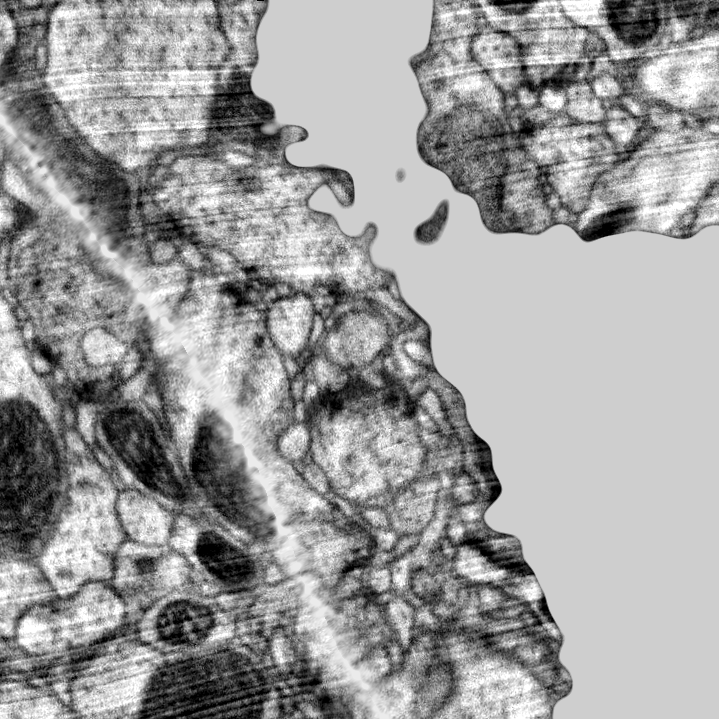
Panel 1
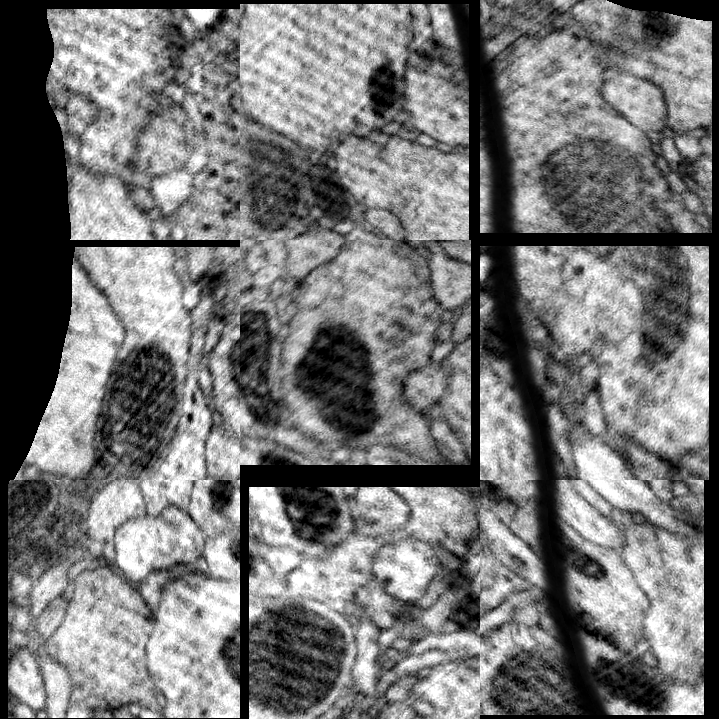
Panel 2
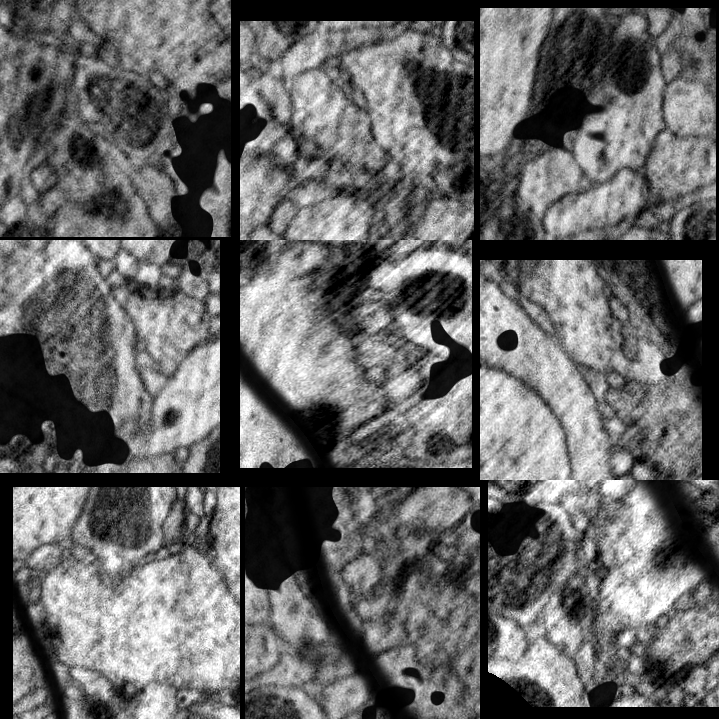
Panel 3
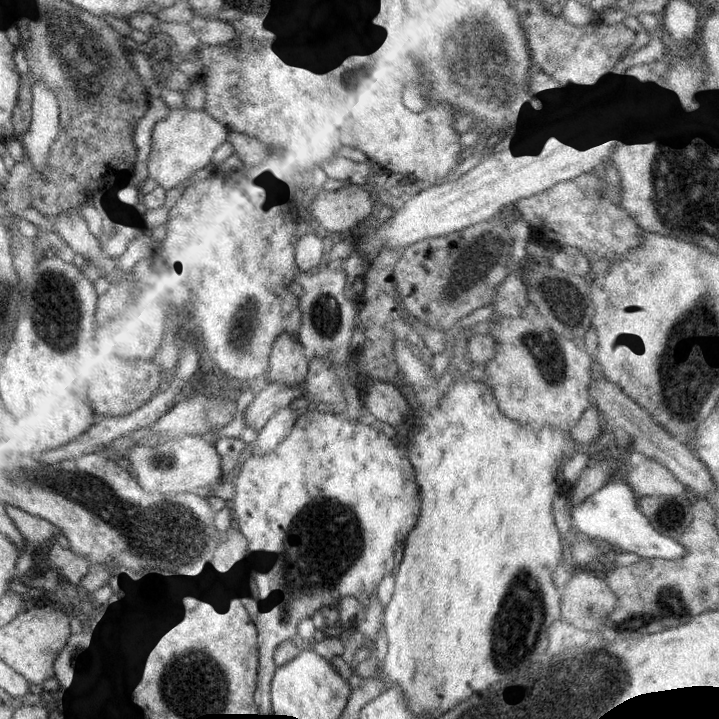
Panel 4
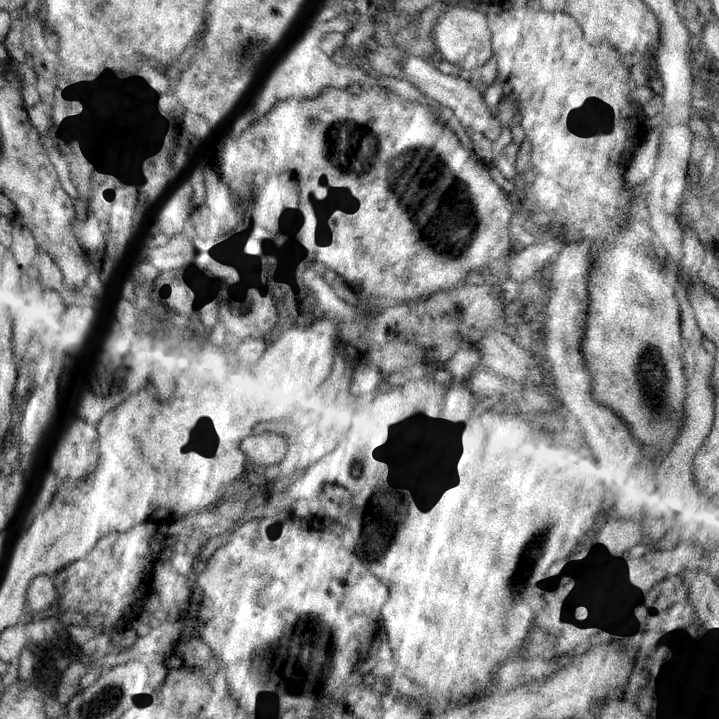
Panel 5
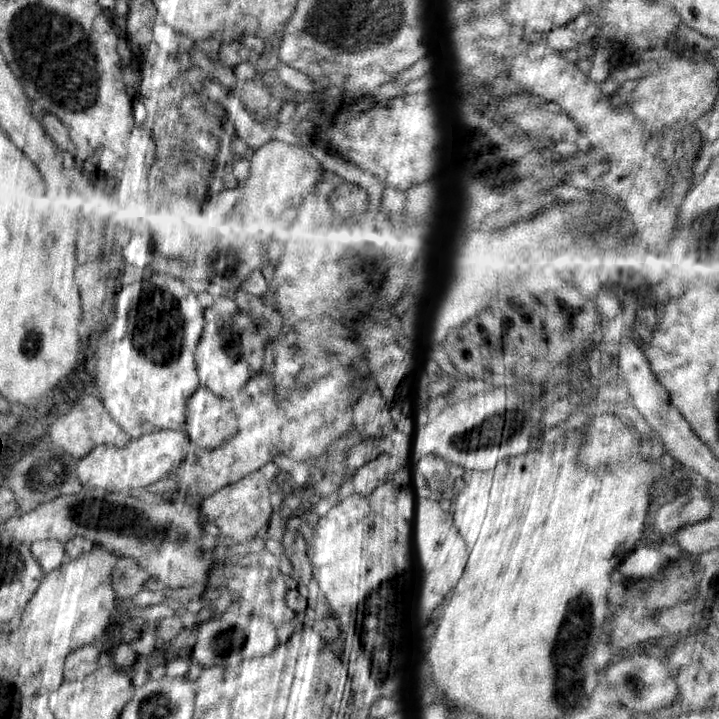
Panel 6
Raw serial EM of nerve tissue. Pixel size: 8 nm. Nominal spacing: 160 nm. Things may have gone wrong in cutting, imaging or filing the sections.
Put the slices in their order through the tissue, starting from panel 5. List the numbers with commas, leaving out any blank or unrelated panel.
5, 6, 4, 3, 1, 2

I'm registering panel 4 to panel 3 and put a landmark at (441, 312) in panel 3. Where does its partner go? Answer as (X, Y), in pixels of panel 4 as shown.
(611, 524)

